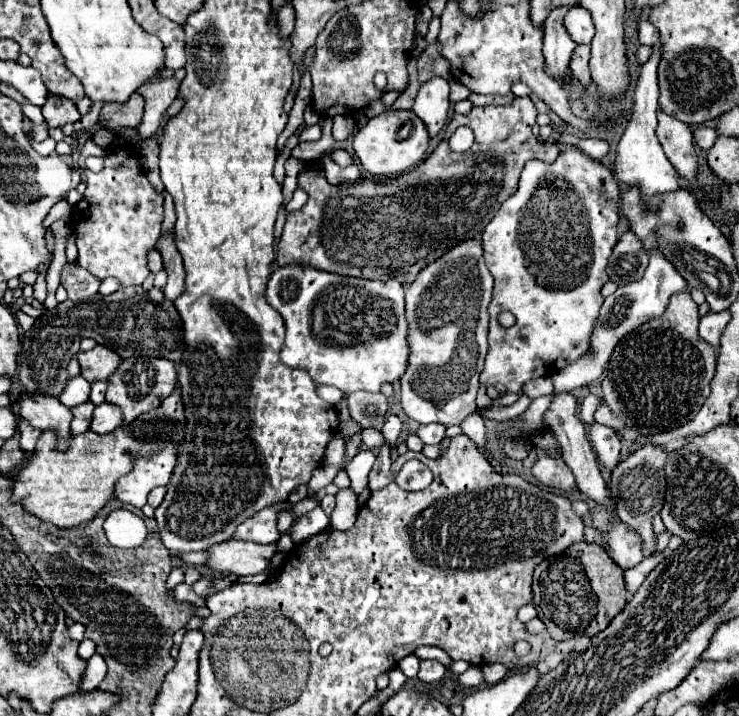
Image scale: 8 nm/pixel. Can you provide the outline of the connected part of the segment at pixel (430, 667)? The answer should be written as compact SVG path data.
M421 661L421 669L419 669L417 677L423 683L437 683L443 679L445 673L447 673L447 669L439 661Z

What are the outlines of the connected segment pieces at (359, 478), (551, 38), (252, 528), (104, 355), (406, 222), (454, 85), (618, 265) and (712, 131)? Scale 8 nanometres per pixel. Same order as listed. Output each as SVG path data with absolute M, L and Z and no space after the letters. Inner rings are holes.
M361 449L349 463L349 469L347 469L347 475L351 479L351 487L353 491L359 495L365 485L367 485L367 475L373 467L373 461L375 461L375 455L371 449Z
M557 7L545 21L545 39L543 53L547 59L547 73L555 79L567 79L565 71L571 61L571 53L575 49L575 41L567 35L563 27L563 15L567 15L571 7Z
M277 503L273 507L265 507L245 523L241 523L231 539L239 541L253 541L253 543L273 543L279 539L277 531L277 513L281 509L287 509L291 503Z
M97 345L95 349L87 353L79 353L77 359L81 363L81 373L89 383L107 381L119 369L119 363L123 361L115 351L103 345Z
M515 97L511 105L505 107L473 107L469 115L453 115L441 143L435 147L435 151L419 163L413 171L407 171L399 177L385 179L385 181L373 181L365 179L363 183L339 183L331 185L327 183L327 177L323 175L323 169L315 161L305 161L303 171L297 177L299 189L303 189L309 199L307 203L293 213L287 213L287 223L283 227L283 235L277 249L277 265L305 265L315 267L327 273L339 273L347 277L361 277L361 279L397 279L403 285L409 285L415 281L419 271L433 263L435 259L443 257L451 247L475 239L483 233L487 223L493 219L493 215L499 211L501 203L509 199L509 195L515 193L515 187L519 183L519 175L529 159L543 159L547 163L553 163L553 159L559 155L559 147L545 145L535 139L531 133L531 127L535 125L535 105L521 101ZM467 125L475 133L475 143L465 153L453 153L447 145L447 139L451 133ZM477 157L487 157L487 161L477 163Z
M451 79L451 81L449 81L449 85L451 85L451 95L449 95L449 99L451 99L453 103L463 101L463 99L469 99L471 91L469 91L467 87L459 85L459 83L457 83L457 79Z
M627 231L613 249L607 273L613 283L625 285L641 279L647 263L649 263L649 253L645 251L643 243L639 241L637 235L633 235L633 231Z
M701 125L701 127L693 129L693 141L705 151L709 151L713 147L715 139L717 139L717 129L711 125Z

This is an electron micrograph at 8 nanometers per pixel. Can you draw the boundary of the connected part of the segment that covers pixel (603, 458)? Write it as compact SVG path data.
M593 423L589 427L589 441L599 457L599 463L607 471L613 471L617 467L619 455L621 455L621 441L619 441L617 433L611 431L611 427L607 427L607 425Z

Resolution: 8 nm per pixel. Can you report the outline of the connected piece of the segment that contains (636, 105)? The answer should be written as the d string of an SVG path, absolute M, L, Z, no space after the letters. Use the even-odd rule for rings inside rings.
M661 45L653 47L653 53L649 57L649 61L641 67L639 73L639 81L635 87L635 97L633 97L633 107L629 113L629 125L621 137L621 141L617 143L615 149L615 161L613 161L613 175L619 183L623 183L625 187L635 187L639 185L641 191L641 199L645 199L645 203L651 203L653 197L657 195L665 195L665 193L673 193L679 187L679 173L675 171L675 167L671 167L671 161L665 157L663 149L659 147L657 135L655 135L655 127L657 127L657 109L659 109L659 87L657 87L657 65L661 61Z

